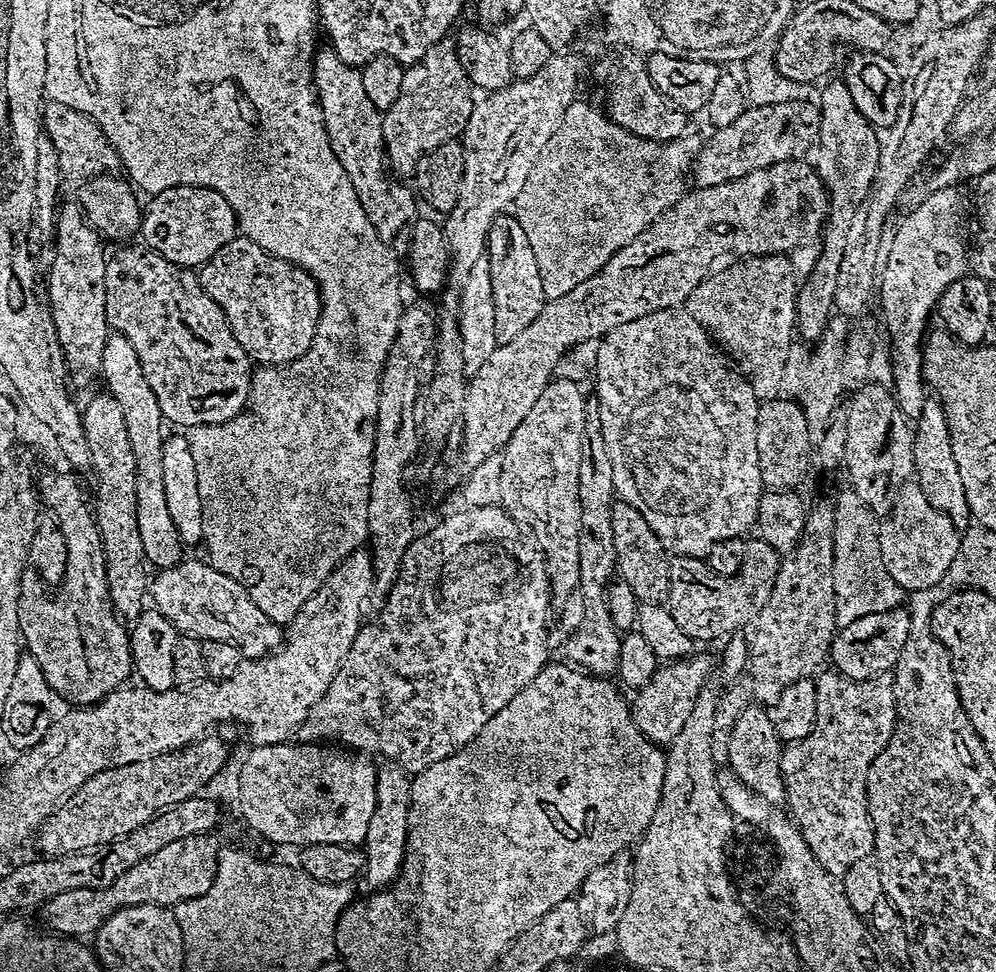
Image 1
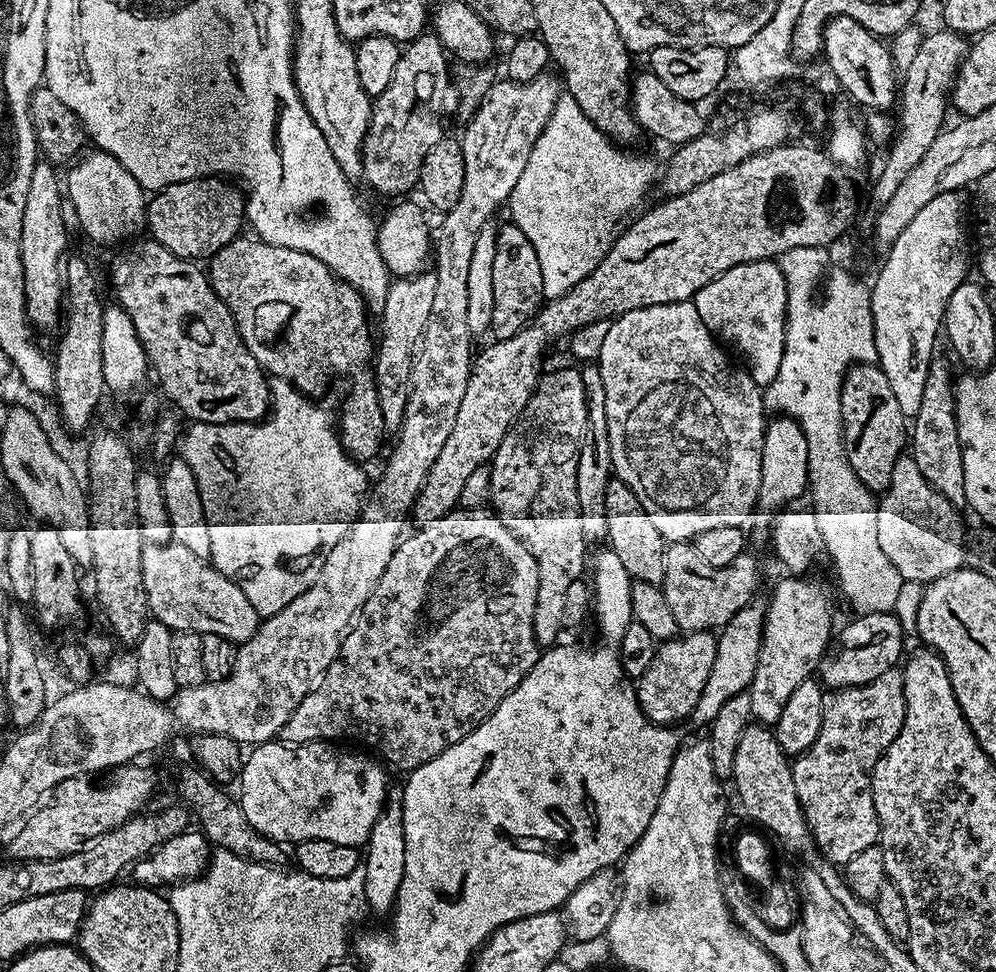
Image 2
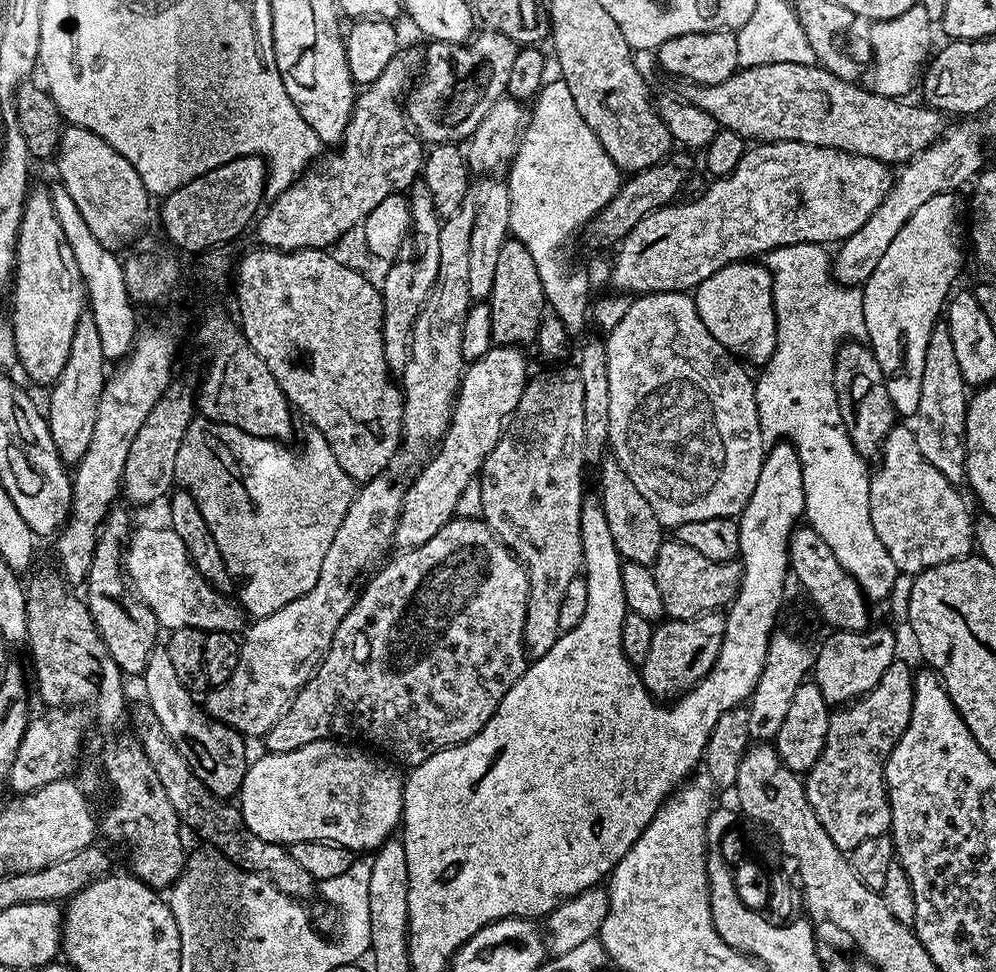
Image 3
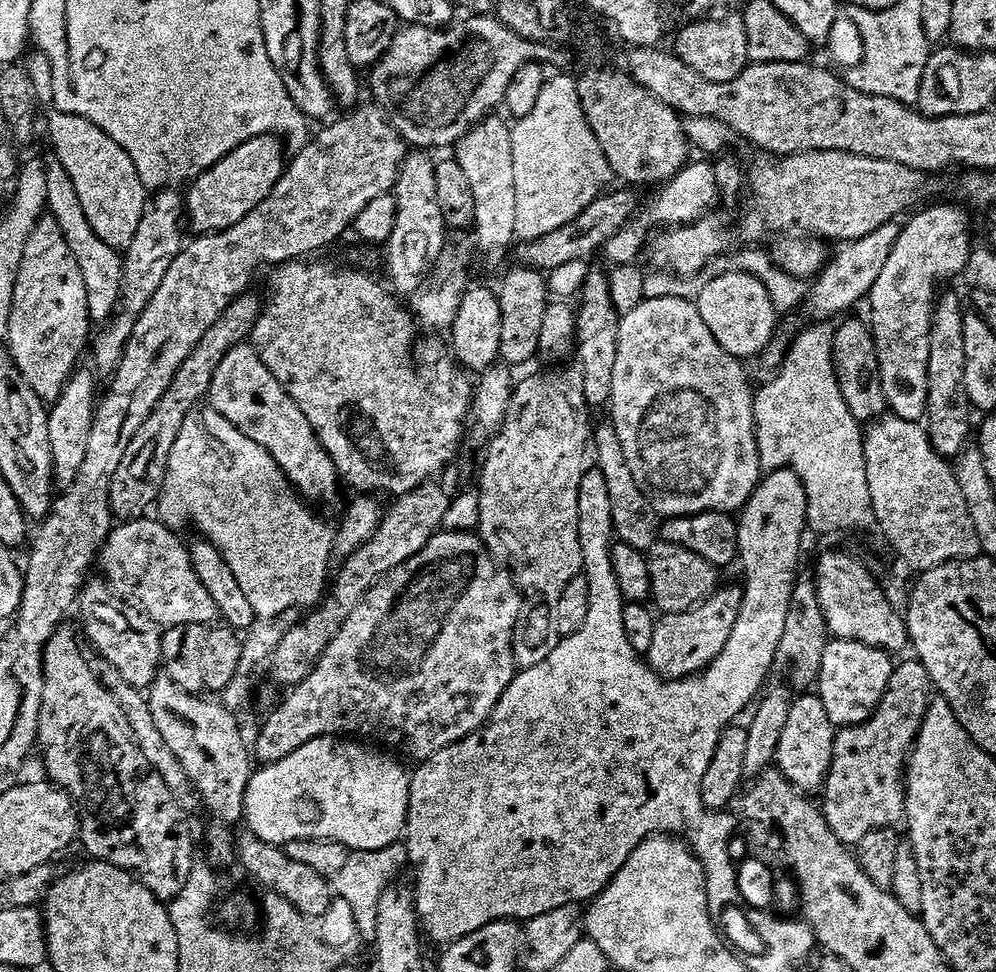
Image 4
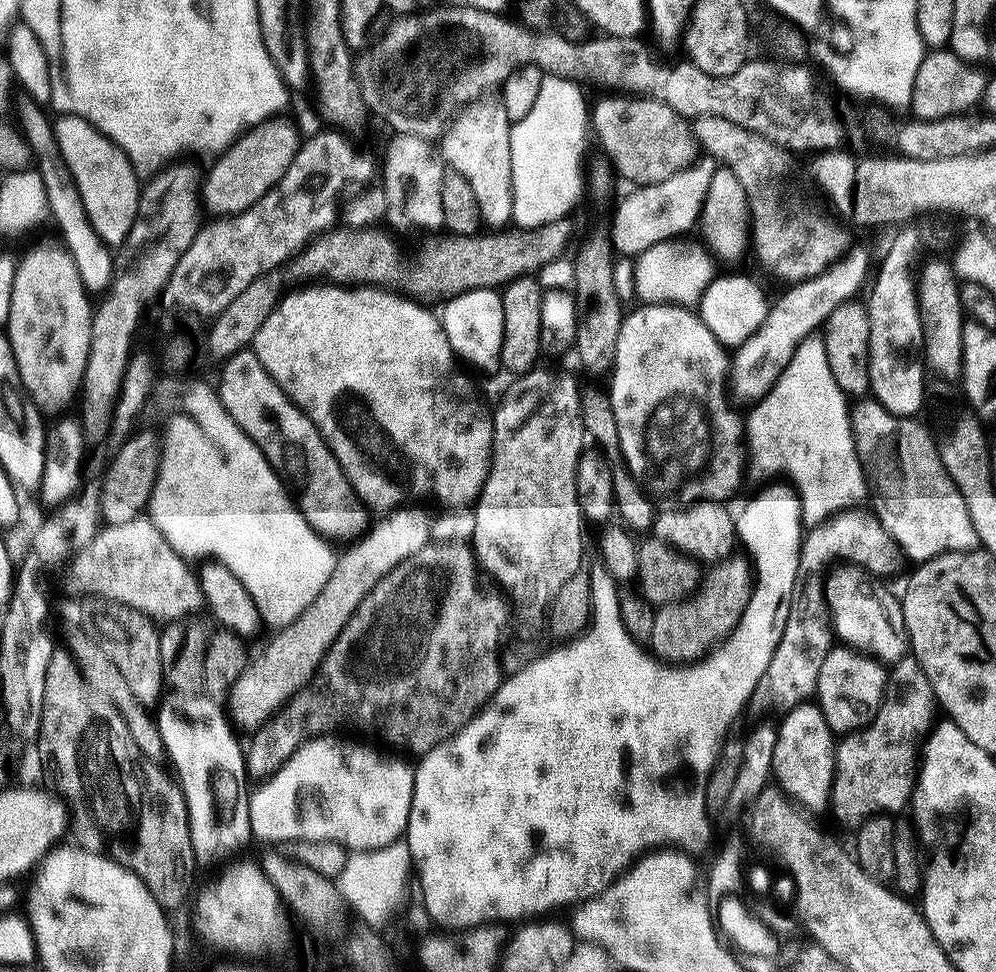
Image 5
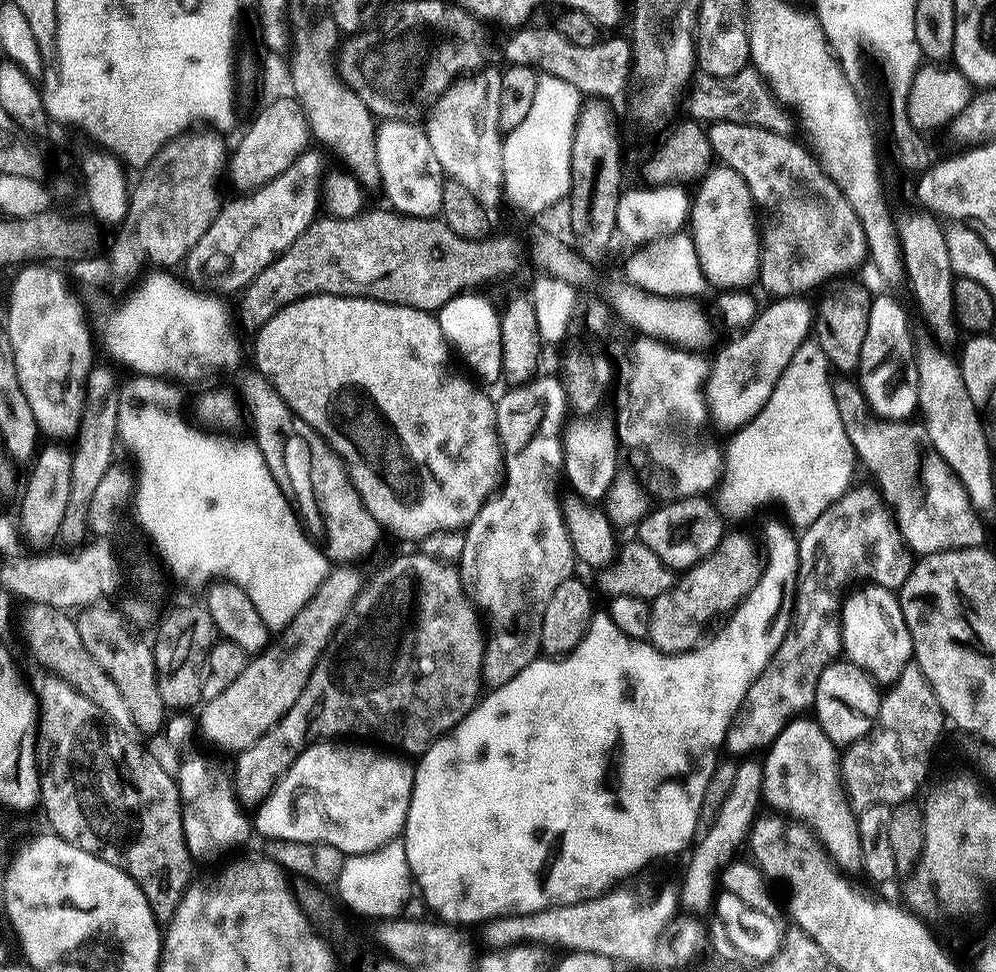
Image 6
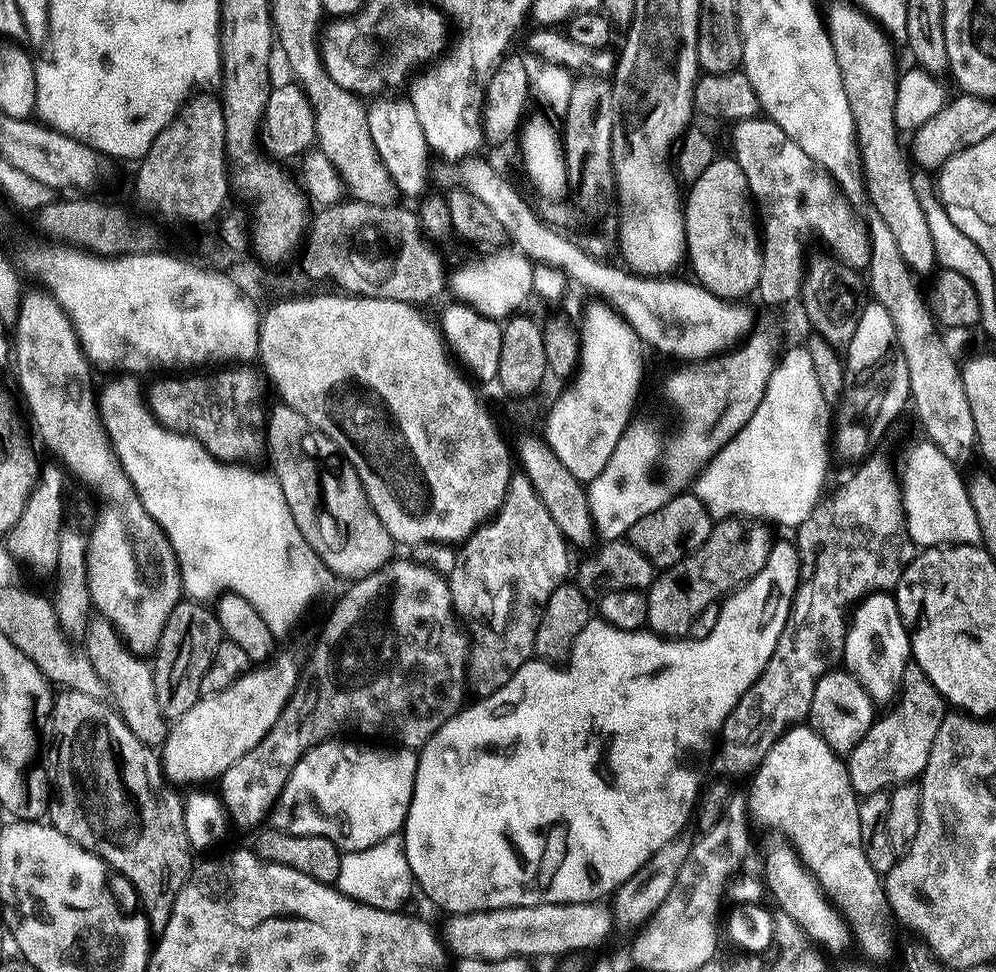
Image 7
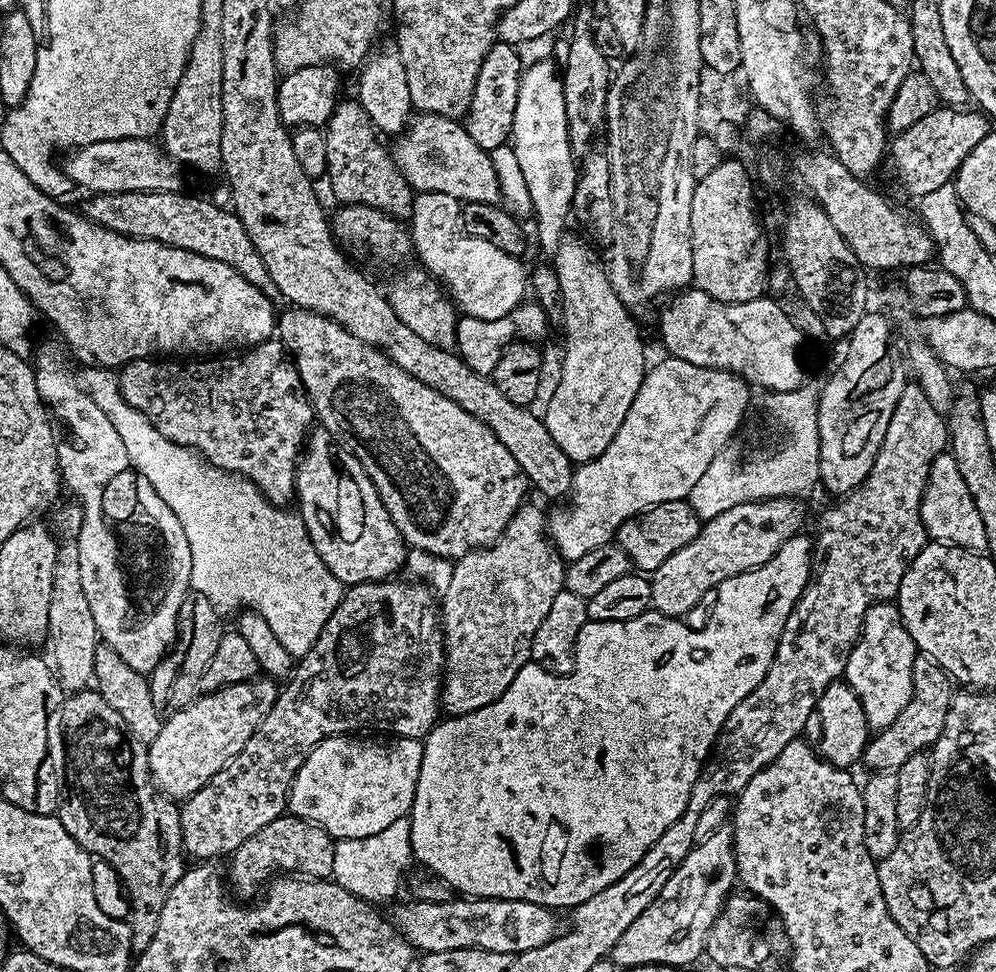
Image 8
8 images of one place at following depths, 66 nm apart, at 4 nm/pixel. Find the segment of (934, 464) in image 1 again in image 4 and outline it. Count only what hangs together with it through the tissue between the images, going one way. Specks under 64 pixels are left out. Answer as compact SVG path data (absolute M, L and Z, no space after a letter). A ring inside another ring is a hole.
M944 292L935 297L932 317L928 322L928 357L926 358L926 402L923 419L934 450L939 456L952 458L961 451L968 436L968 408L970 404L964 396L964 363L966 354L962 346L963 313L960 300L952 292Z

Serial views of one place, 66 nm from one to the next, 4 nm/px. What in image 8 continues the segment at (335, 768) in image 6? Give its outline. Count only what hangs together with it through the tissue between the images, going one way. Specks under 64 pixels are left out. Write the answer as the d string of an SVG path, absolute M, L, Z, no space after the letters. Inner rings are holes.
M345 734L331 736L322 741L306 758L306 762L302 762L292 788L288 791L287 811L300 820L317 824L319 828L326 830L326 834L330 834L335 841L370 838L386 830L390 822L405 819L412 811L418 778L422 770L424 745L419 740L411 740L405 736L372 738L376 740L356 739L360 738Z

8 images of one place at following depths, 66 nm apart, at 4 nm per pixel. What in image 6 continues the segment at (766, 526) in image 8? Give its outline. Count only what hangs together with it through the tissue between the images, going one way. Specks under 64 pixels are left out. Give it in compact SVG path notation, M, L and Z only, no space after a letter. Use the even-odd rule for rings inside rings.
M725 531L723 537L718 542L718 546L713 549L708 556L703 556L701 560L692 565L683 573L681 578L673 579L672 587L666 589L662 594L655 596L650 601L652 613L650 614L650 630L647 639L659 648L661 652L687 652L701 643L700 627L707 620L712 620L715 616L723 617L731 613L732 609L743 600L746 594L757 582L760 581L762 571L762 552L755 548L754 545L748 544L748 536L744 532Z

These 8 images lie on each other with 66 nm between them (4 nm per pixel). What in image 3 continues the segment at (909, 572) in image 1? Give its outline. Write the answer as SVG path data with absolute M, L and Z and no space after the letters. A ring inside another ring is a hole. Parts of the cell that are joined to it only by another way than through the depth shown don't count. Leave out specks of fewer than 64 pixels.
M894 426L884 436L884 447L880 449L876 470L871 473L870 486L870 522L874 522L874 534L886 546L886 554L894 558L894 566L901 573L919 574L928 568L946 564L951 560L961 560L974 548L973 525L974 516L968 513L964 500L960 497L961 489L949 480L944 480L922 458L922 450L918 450L916 433L911 427Z

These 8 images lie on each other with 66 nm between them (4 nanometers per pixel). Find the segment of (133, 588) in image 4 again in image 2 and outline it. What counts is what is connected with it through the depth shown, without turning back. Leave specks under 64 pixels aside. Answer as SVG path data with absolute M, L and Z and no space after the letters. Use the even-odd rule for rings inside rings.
M175 542L145 547L142 554L142 582L149 613L173 632L218 634L234 645L245 644L259 630L262 618L250 606L250 598L230 578Z

